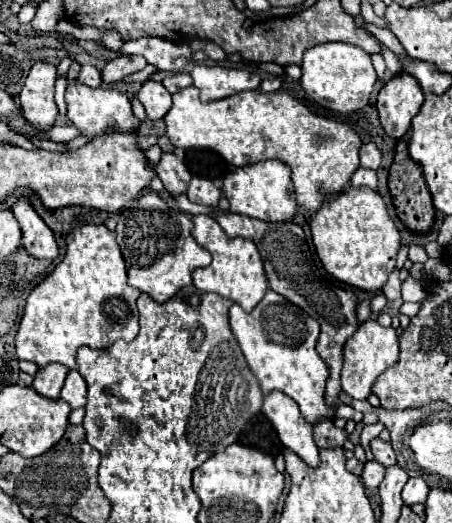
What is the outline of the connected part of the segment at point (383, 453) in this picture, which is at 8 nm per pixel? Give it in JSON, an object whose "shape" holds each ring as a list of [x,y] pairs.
{"shape":[[[373,439],[371,441],[371,453],[375,457],[375,461],[379,461],[381,465],[385,467],[391,467],[397,463],[397,457],[395,457],[395,451],[391,447],[391,443],[387,441],[381,441],[381,439]]]}

